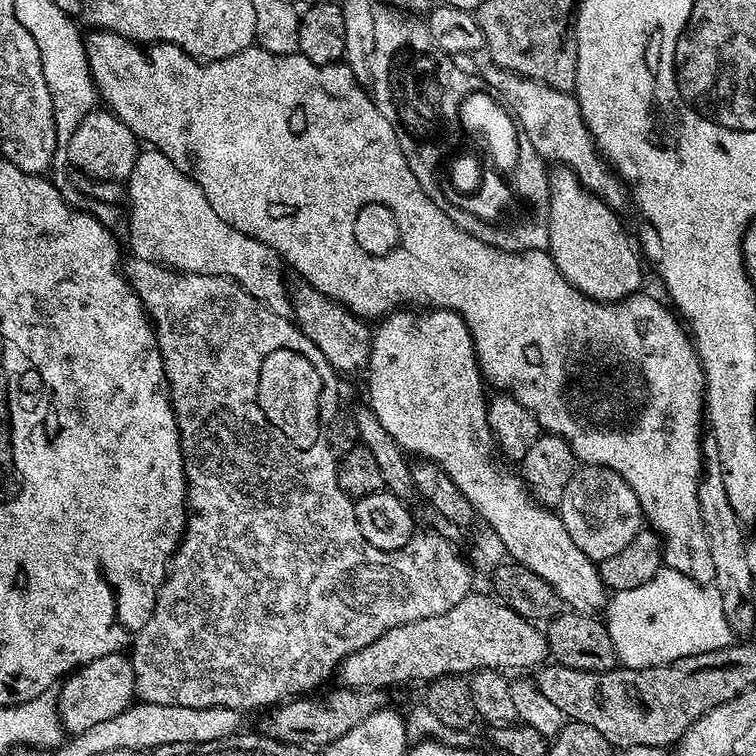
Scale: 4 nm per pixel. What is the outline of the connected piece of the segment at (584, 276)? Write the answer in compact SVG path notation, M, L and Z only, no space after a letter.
M556 166L551 169L547 251L560 273L592 300L619 302L641 291L640 256L620 215L602 197L588 191L569 168Z

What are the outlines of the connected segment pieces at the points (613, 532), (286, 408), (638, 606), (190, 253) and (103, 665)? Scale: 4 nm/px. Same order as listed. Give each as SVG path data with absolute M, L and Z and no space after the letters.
M577 467L566 486L566 494L562 494L558 515L566 526L566 534L574 538L574 546L597 562L611 558L618 550L626 550L642 530L642 513L634 490L609 468Z
M276 350L262 362L261 377L258 382L258 402L267 420L288 437L294 446L305 449L312 445L321 425L310 420L298 420L303 412L312 412L314 402L320 400L321 376L309 365L304 355L291 350Z
M667 566L661 567L660 572L650 578L650 582L634 586L634 590L611 593L606 604L607 612L608 636L615 644L617 661L625 668L657 668L678 658L726 648L734 640L718 590L714 586L694 582L686 578L686 574L678 574L678 570Z
M155 150L141 151L140 157L134 162L134 170L131 176L126 181L128 187L128 200L132 203L132 209L127 209L126 215L128 217L128 234L126 243L132 247L130 250L132 256L137 256L143 260L150 260L158 264L163 264L181 274L193 272L194 274L210 274L211 276L225 276L231 280L235 280L241 288L245 288L247 292L256 300L262 300L267 303L271 312L277 312L280 316L291 317L294 312L294 304L288 296L284 293L284 272L280 256L274 251L270 250L270 246L266 246L262 242L258 242L254 238L250 238L246 234L242 234L238 230L234 230L234 226L230 226L226 222L222 222L222 218L218 218L218 214L214 214L214 206L210 206L210 202L206 202L206 194L202 194L202 190L190 178L186 178L186 174L182 174L182 170L178 170L178 166L174 166L174 162L170 162L170 158L166 158L166 154L157 152Z
M124 652L102 654L102 658L94 658L94 662L76 669L59 685L58 707L63 731L75 734L90 729L98 722L112 719L126 711L135 696L136 683L131 659Z

